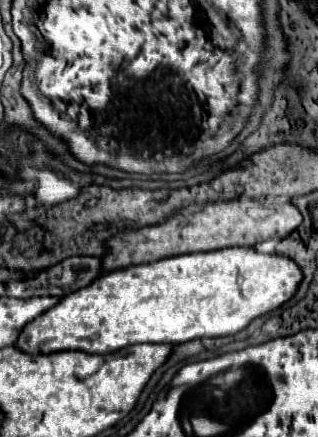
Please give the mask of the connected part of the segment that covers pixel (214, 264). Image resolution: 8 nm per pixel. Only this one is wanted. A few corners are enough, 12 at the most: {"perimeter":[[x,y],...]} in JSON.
{"perimeter":[[224,248],[100,274],[28,354],[230,336],[282,306],[286,256]]}

